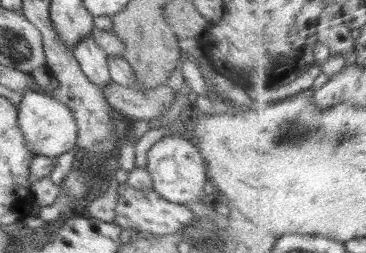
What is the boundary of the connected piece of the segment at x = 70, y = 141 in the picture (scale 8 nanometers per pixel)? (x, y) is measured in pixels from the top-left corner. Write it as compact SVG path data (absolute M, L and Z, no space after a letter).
M27 91L18 104L18 124L24 133L27 145L36 155L56 158L77 147L78 125L71 109L55 98L51 91Z

